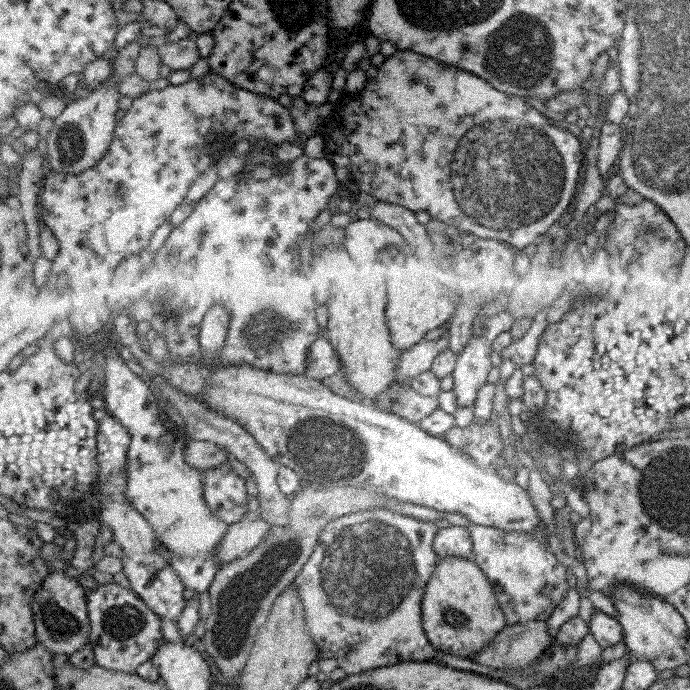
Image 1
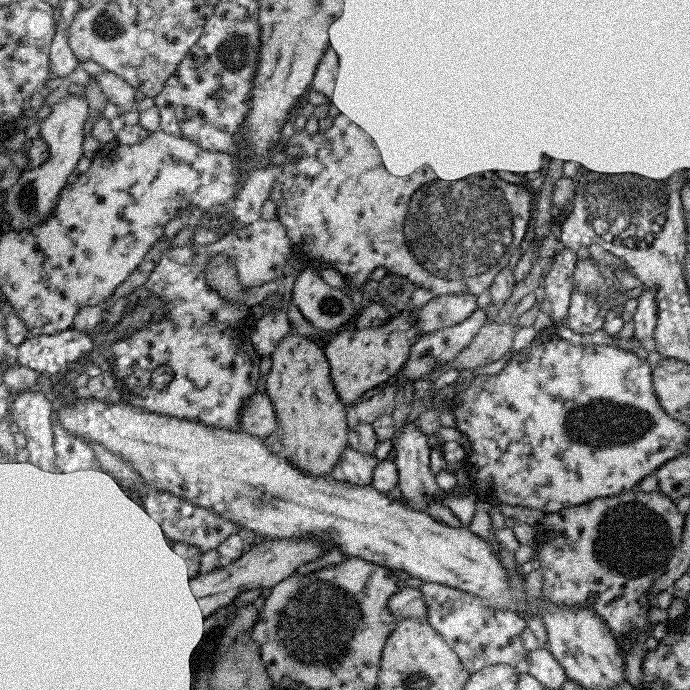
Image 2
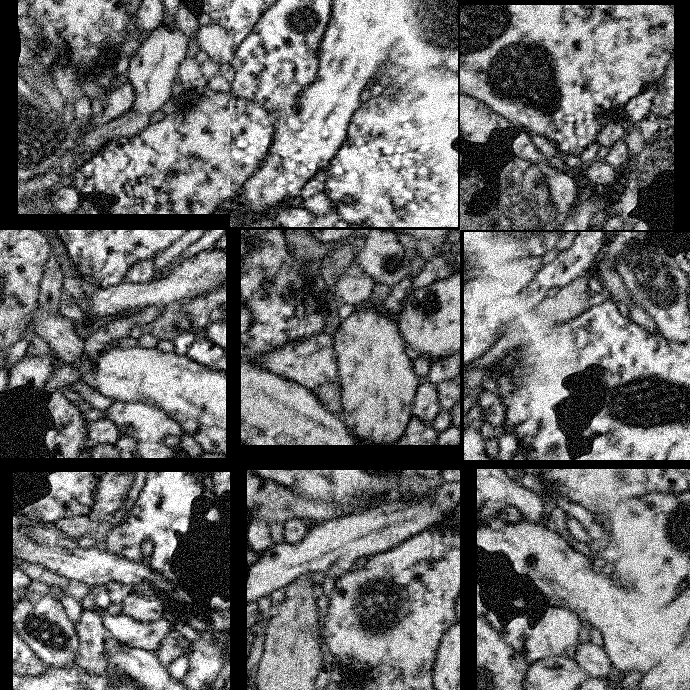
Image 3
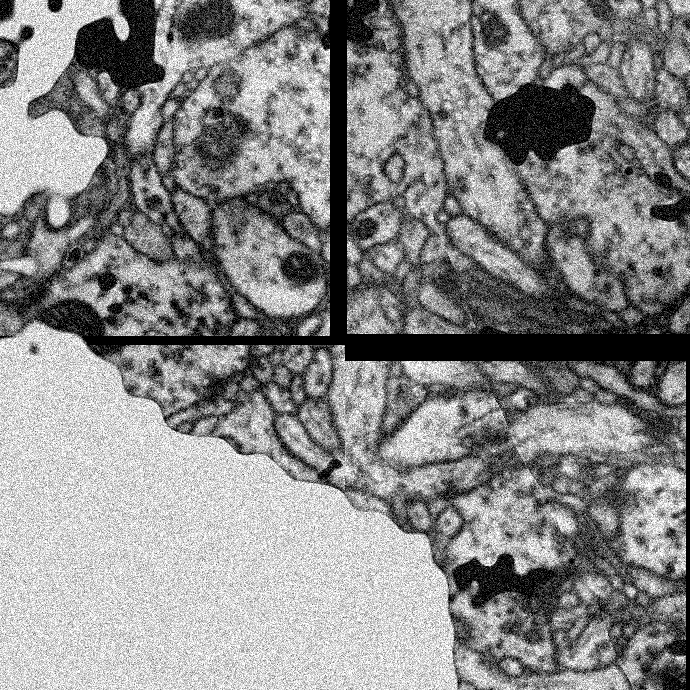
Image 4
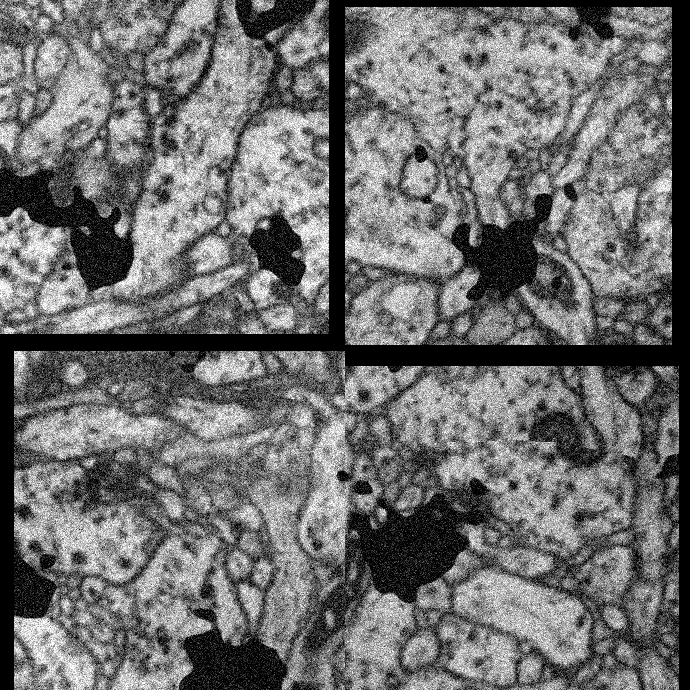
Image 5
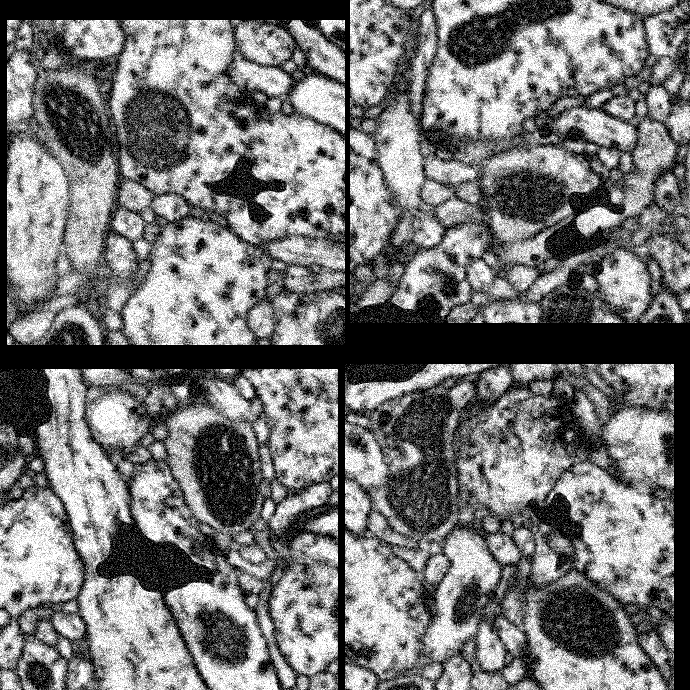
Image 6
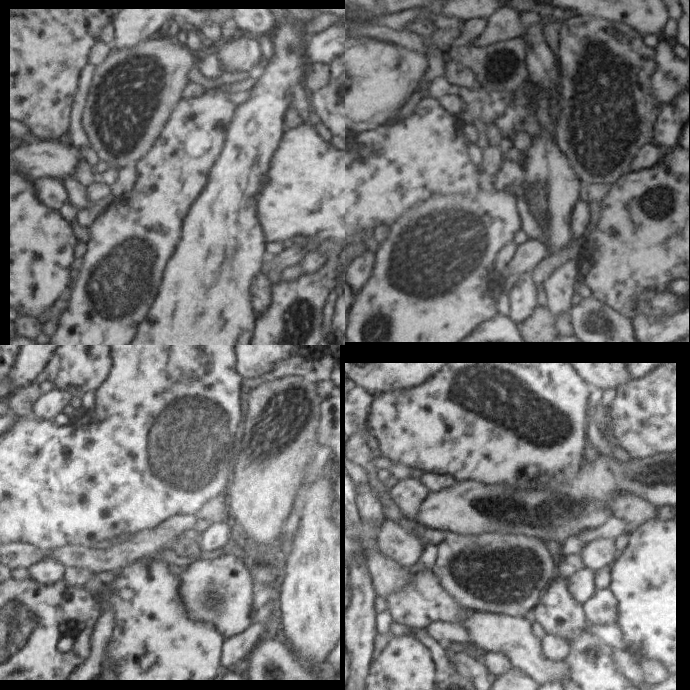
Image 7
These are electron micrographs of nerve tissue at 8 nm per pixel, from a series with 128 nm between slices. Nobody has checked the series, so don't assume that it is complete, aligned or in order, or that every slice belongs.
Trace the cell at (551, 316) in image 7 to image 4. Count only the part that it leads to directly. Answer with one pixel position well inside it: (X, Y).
(148, 240)

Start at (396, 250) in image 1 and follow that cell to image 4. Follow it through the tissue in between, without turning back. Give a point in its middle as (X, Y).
(379, 224)

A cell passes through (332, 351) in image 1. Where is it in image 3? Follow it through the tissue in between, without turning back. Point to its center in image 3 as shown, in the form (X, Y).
(321, 368)

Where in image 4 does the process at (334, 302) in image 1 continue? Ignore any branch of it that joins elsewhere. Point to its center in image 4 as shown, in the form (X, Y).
(349, 385)

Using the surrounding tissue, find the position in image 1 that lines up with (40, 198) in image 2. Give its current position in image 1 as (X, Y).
(87, 134)

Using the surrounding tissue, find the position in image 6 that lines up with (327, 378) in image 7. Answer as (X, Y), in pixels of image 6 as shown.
(17, 64)

